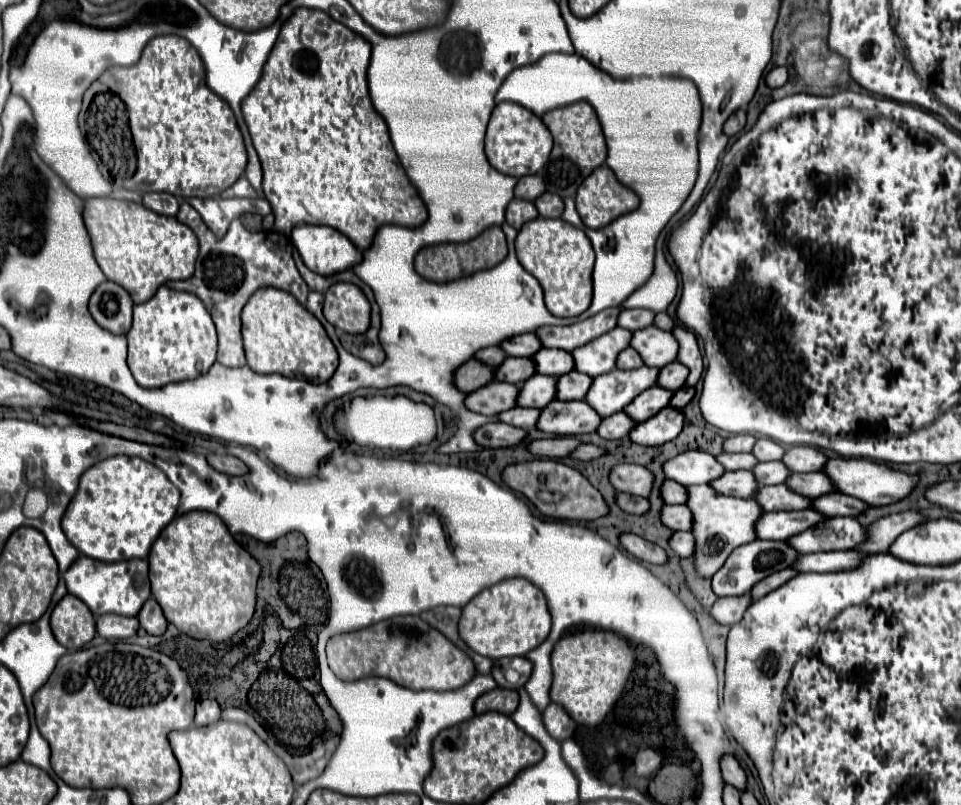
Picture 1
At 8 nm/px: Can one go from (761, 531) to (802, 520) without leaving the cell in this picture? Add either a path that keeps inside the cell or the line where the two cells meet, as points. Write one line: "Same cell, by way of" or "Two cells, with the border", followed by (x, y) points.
Same cell, by way of (774, 531)

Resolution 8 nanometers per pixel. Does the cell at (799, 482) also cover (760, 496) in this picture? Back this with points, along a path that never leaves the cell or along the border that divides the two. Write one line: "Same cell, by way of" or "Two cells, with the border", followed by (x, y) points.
Two cells, with the border (785, 484), (789, 489), (791, 489), (791, 491), (794, 491), (795, 493), (801, 494), (803, 497), (808, 497), (812, 500)

